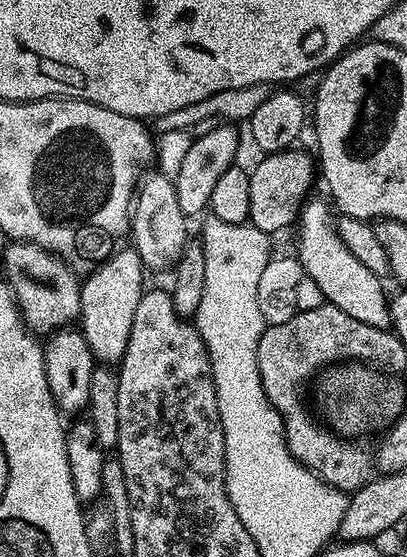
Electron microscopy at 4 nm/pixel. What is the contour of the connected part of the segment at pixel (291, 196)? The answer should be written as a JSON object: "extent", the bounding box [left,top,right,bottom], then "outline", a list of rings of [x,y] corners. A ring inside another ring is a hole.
{"extent":[248,147,314,235],"outline":[[[293,147],[284,150],[283,153],[269,153],[259,158],[261,161],[256,166],[251,166],[248,178],[250,179],[250,211],[248,212],[248,221],[258,231],[269,235],[277,235],[288,224],[295,222],[300,216],[300,210],[309,196],[312,189],[312,169],[314,173],[314,161],[307,157],[300,150],[300,147]]]}

